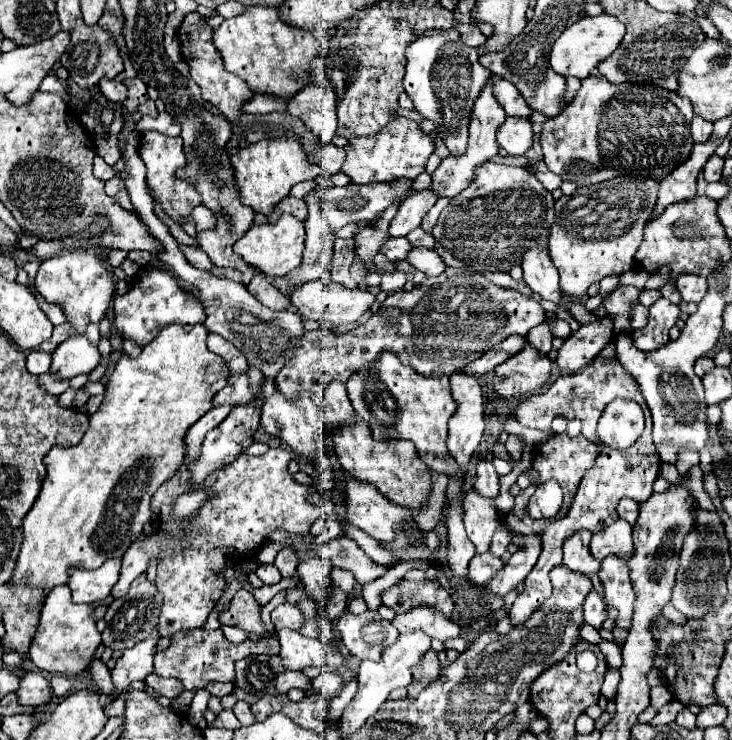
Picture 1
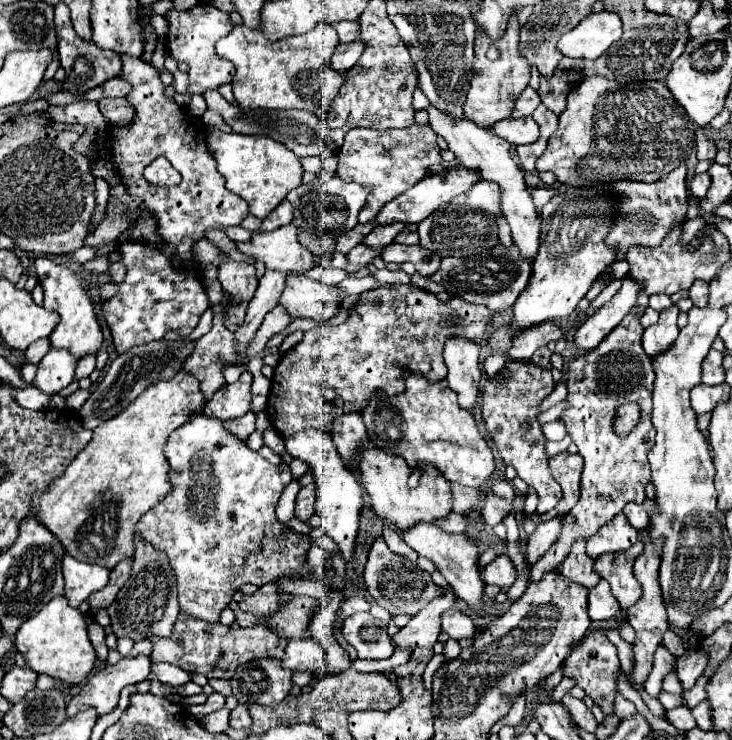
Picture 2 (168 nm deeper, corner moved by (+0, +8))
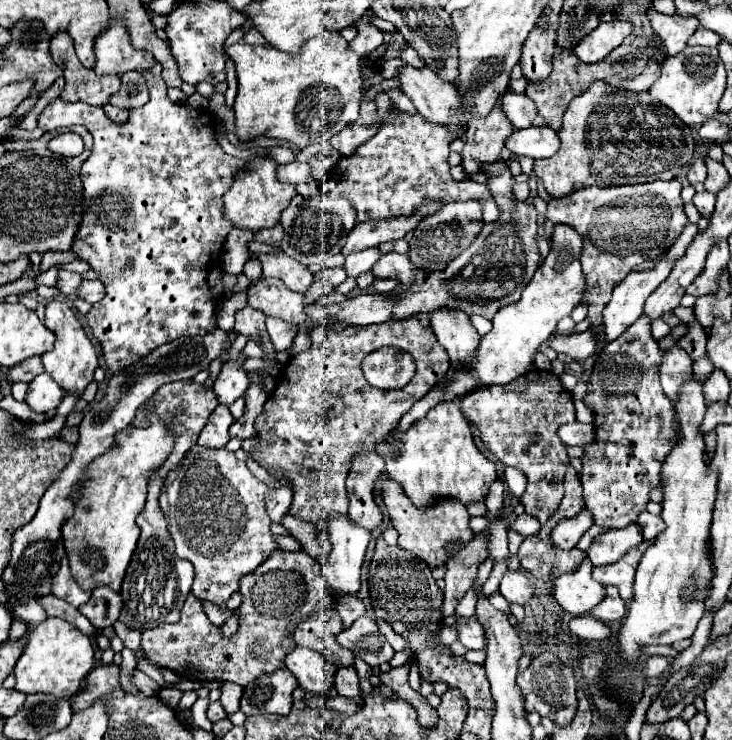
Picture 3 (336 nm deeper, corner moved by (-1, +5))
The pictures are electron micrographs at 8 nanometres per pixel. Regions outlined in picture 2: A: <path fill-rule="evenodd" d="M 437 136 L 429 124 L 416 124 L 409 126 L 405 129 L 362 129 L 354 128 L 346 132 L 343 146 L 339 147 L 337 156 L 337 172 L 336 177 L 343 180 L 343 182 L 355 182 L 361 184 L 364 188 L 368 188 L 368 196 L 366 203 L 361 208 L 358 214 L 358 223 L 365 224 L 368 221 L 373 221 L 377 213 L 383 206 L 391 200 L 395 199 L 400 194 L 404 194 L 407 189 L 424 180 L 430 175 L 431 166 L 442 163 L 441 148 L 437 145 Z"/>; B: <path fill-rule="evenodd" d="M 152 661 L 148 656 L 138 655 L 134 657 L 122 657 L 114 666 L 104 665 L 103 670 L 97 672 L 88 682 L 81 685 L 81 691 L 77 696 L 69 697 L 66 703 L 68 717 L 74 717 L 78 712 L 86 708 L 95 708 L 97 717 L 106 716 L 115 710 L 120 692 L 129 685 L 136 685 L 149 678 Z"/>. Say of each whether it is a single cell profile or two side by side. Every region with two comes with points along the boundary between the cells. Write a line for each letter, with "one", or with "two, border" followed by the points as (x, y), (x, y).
A: one
B: one

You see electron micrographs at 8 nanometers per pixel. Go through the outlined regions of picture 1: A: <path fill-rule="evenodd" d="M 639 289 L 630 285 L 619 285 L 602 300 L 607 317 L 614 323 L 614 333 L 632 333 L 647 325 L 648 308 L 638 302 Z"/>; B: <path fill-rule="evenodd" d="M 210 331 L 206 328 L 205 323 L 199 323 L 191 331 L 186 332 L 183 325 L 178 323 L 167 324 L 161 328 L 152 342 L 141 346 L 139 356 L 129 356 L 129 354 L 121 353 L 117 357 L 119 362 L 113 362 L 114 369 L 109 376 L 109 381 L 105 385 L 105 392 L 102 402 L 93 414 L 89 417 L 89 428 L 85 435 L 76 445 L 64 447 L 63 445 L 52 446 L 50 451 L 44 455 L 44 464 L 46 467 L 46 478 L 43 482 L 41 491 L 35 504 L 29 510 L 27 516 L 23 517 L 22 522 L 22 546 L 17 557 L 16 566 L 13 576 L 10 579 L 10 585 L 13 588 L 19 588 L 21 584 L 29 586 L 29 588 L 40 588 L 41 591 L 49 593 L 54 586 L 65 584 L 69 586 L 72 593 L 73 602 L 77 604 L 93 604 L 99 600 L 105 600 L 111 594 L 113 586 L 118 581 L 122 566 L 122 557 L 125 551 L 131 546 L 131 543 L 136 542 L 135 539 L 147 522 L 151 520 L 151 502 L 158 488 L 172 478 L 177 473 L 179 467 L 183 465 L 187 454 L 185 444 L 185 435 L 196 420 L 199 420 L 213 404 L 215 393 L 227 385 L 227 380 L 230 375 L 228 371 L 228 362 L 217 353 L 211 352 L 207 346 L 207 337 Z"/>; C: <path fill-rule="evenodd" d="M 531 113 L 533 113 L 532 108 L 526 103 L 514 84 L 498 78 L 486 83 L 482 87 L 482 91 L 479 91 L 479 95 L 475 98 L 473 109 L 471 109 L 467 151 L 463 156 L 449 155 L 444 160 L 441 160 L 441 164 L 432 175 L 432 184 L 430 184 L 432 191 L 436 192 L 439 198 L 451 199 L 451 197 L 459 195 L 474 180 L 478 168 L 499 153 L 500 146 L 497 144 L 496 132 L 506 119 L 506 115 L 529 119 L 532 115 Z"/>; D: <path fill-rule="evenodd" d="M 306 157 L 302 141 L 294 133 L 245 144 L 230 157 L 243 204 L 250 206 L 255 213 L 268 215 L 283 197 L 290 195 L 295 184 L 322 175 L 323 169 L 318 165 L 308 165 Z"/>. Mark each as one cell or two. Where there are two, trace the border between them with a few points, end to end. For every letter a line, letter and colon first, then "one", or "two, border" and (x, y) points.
A: two, border (637, 301), (632, 305), (630, 311), (629, 325), (632, 330)
B: two, border (121, 557), (107, 558), (97, 567), (90, 569), (72, 567), (68, 571), (67, 582)
C: two, border (494, 80), (491, 88), (492, 93), (506, 114)
D: one

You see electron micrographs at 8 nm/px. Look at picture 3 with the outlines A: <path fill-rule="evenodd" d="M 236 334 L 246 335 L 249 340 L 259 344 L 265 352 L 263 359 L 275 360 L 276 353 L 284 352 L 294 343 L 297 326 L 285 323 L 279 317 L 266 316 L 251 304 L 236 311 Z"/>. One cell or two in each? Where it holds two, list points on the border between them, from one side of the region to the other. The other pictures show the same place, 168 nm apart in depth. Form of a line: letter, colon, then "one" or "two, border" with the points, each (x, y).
A: two, border (267, 316), (264, 320), (264, 325), (275, 353)

